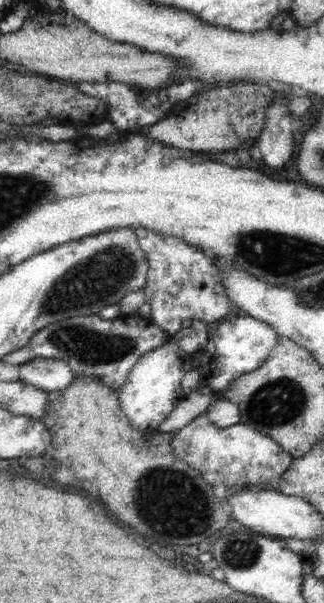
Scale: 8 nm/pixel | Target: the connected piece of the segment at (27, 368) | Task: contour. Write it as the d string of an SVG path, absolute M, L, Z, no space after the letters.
M35 358L19 365L19 380L47 392L65 390L76 376L65 361Z

